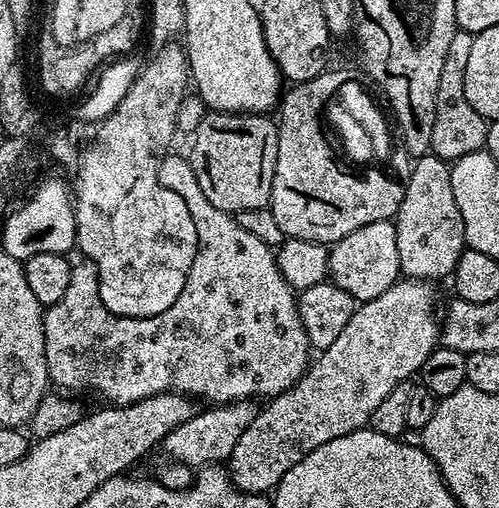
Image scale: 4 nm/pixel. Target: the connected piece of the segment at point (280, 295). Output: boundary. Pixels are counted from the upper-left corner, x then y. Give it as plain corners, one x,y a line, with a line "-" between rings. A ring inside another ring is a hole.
174,152
166,153
159,164
159,180
171,192
179,192
183,196
183,204
187,204
187,212
193,214
193,219
197,225
197,244
198,251
195,260
191,264
191,272
187,272
187,284
183,284
183,292
179,292
179,300
167,308
159,316
150,318
121,318
118,314
110,314
109,309
103,304
99,296
99,280
97,279
97,267
88,260
81,260
81,263
74,265
69,272
69,283
67,292
53,306
44,311
45,319
45,338
46,338
46,362
49,369
49,380
54,387
60,388
65,392
77,392
73,390
90,390
93,394
102,394
106,403
114,406
130,406
144,398
150,398
156,394
168,394
170,391
175,394
188,394
196,396
198,399
206,398
209,404
224,404
226,402
235,402
238,400
253,400
262,394
262,399
268,400
274,398
276,394
282,394
285,390
290,390
296,382
305,375
306,370
311,365
311,347
305,329
303,320
299,320
297,311
297,294
292,286
283,280
283,276
277,267
277,256
274,247
263,244
259,236
247,232
236,223
234,215
228,214
225,210
215,208
207,196
199,188
199,180
195,180
195,172
191,168
188,157
181,158

